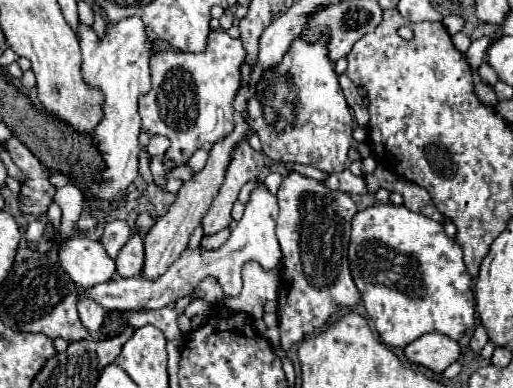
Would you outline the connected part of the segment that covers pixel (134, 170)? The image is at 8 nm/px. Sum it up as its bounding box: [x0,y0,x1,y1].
[78,16,152,210]

